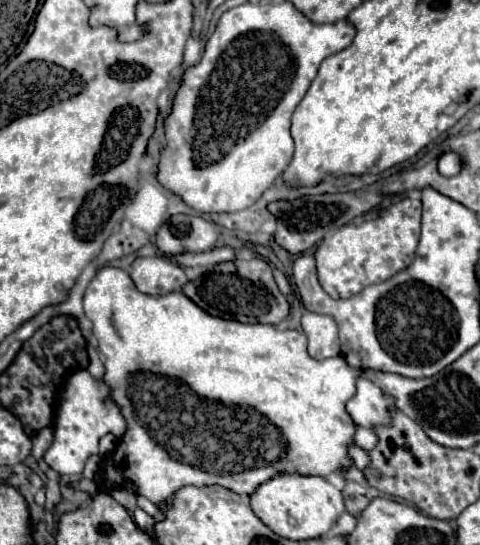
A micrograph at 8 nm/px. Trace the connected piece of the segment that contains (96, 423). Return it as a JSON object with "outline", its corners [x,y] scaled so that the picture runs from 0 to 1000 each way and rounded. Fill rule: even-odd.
{"outline":[[[179,677],[150,681],[133,714],[121,725],[113,750],[113,809],[104,824],[92,831],[92,846],[125,872],[167,872],[179,842],[192,831],[204,831],[204,809],[221,794],[238,794],[250,802],[258,794],[258,769],[238,739],[217,739],[217,725],[225,725],[225,710],[213,699],[200,699]]]}

